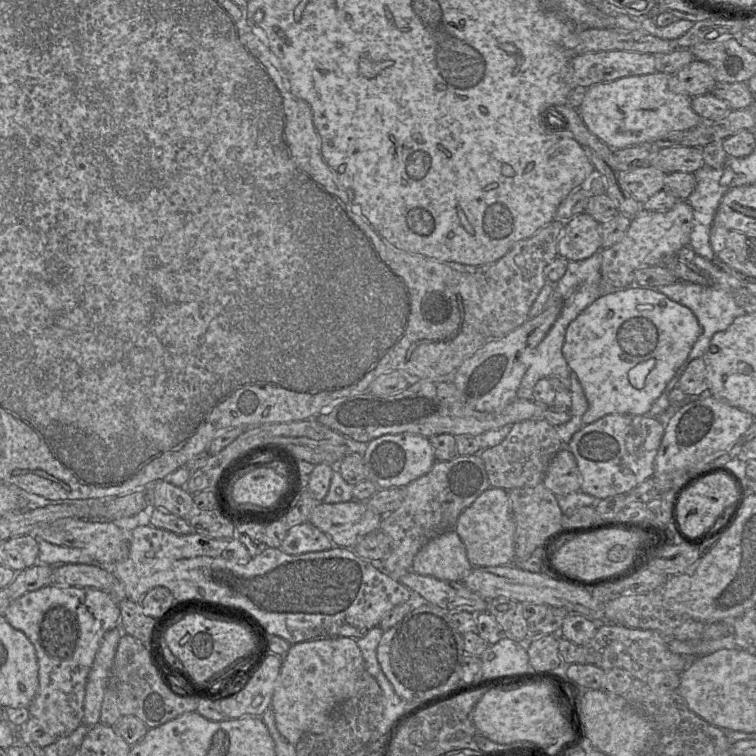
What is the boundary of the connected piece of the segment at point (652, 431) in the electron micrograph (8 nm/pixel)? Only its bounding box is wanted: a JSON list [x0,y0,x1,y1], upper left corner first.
[566,414,665,499]

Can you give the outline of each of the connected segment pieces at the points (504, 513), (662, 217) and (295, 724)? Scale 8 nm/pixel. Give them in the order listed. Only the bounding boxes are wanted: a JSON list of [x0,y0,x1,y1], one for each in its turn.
[[454,487,515,567],[600,200,693,296],[271,638,364,745]]

